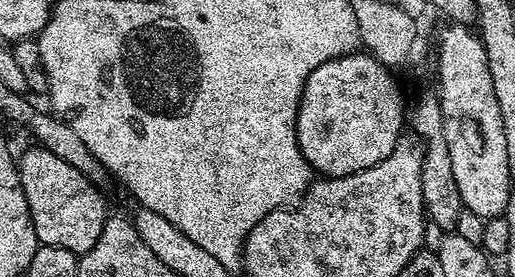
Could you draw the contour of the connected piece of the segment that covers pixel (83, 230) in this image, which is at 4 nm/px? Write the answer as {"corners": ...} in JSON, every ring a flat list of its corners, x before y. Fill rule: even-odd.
{"corners":[[27,148,17,163,21,190,25,190,25,202,29,202,33,230,40,245,61,246,76,254,93,250,109,215,107,204,99,193,102,191,96,184,69,162,57,158,57,154,48,148]]}

